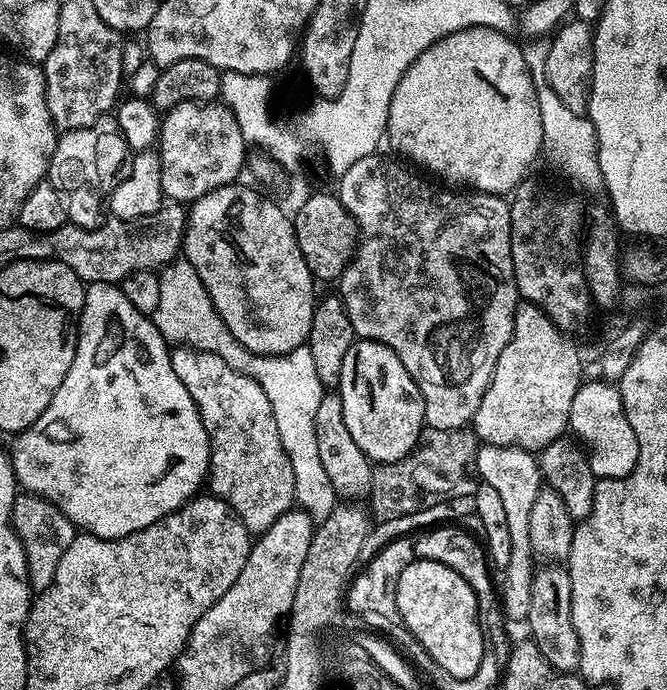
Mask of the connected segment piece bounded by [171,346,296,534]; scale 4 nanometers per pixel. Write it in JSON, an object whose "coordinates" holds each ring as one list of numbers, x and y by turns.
{"coordinates":[[183,346,173,347,171,353,174,374,178,374,178,378,182,378,182,386,190,390,190,398,194,398,198,406,208,440,212,444,206,481,211,495,228,503,236,517,247,526,249,533,266,531,283,512,289,511,296,504,294,470,290,470,290,460,282,450,282,440,278,438,278,426,274,422,274,410,270,410,270,398,266,398,266,390,262,390,254,378,226,366,218,354,199,352,196,348]]}

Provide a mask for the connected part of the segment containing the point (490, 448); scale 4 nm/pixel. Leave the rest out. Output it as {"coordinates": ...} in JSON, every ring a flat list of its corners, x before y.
{"coordinates":[[486,444,476,453,476,469,483,483,498,490,510,525,510,562,502,572,502,611,509,621,524,622,530,614,530,586,538,571,538,561,530,546,530,510,534,510,534,502,542,490,540,466,537,457,526,450]]}

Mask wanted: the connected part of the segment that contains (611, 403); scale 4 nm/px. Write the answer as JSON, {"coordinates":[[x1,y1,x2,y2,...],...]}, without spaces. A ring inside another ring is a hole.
{"coordinates":[[615,391,600,396,596,404,584,398,577,399,568,419,575,439,586,449,590,470,601,480,617,480,628,476,638,462,638,438,630,426,623,410,618,410,618,396]]}

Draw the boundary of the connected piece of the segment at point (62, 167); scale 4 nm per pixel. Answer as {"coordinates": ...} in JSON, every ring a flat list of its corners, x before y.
{"coordinates":[[111,115,98,118,98,122,85,128,59,133,46,180,58,190,58,198,62,198,62,206,66,206,69,224,83,228,97,228,101,224,100,211,105,211,108,194,129,156,130,149,120,133,120,125]]}

